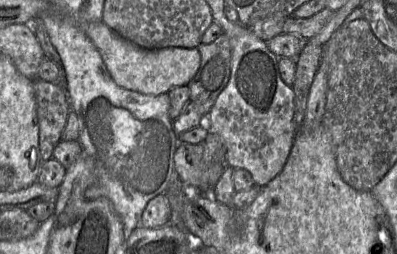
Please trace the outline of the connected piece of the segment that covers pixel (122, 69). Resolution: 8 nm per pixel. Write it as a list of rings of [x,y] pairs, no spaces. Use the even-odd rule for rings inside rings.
[[[103,21],[80,24],[79,28],[95,45],[110,76],[122,88],[147,95],[168,93],[174,87],[188,85],[200,67],[201,55],[198,48],[144,49],[119,36]]]

